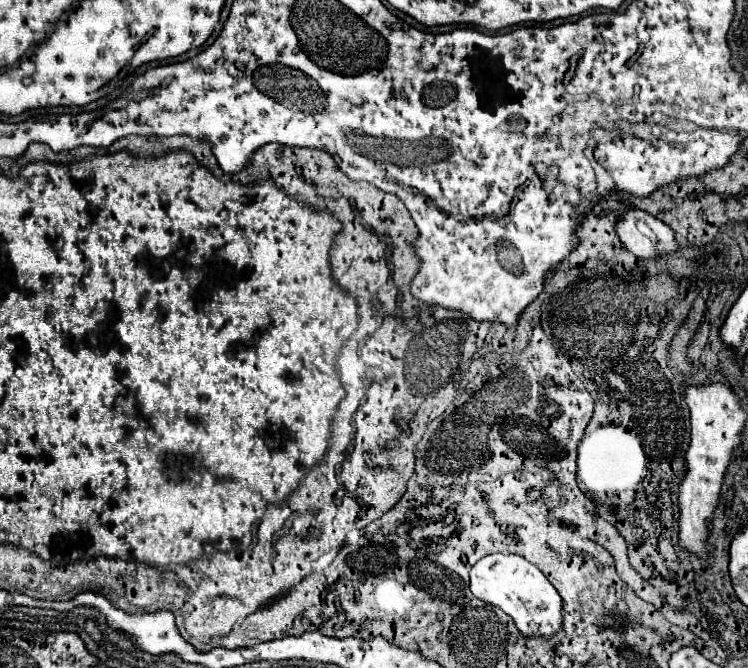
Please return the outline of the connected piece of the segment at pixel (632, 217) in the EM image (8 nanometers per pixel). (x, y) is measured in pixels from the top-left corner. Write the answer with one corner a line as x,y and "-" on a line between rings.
625,211
619,223
615,223
615,231
621,243
639,259
657,259
679,249
671,227
661,219
647,215
647,211

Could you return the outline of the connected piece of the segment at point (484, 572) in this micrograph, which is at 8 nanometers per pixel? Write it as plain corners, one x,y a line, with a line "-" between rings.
487,555
471,569
471,591
483,601
499,605
513,617
525,637
553,637
563,625
563,603
557,589
529,561
517,555

